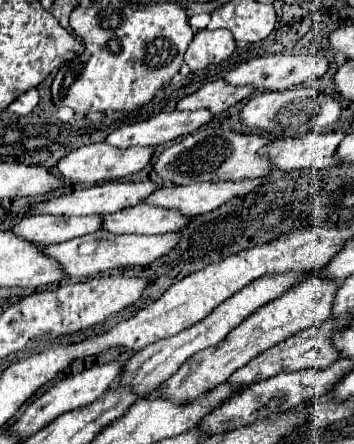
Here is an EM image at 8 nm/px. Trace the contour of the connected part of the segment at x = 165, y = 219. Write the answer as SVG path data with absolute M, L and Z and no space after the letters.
M145 203L105 215L103 219L105 219L103 229L119 235L121 233L145 233L145 235L169 233L169 231L179 231L189 223L189 217L181 217L177 209L161 209L157 205L145 205Z

